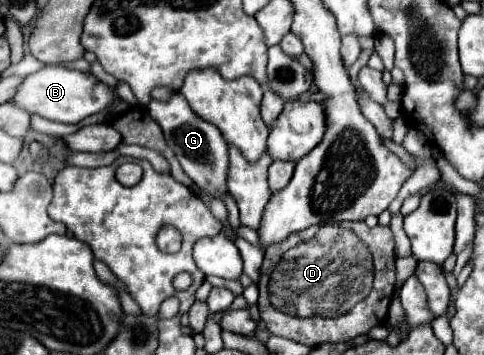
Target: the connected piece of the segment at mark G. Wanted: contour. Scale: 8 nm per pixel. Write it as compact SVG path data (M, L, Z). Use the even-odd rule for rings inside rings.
M173 92L167 100L151 100L147 106L151 118L155 118L155 122L159 122L167 144L171 146L171 150L175 152L177 160L181 162L183 170L187 176L191 176L195 180L195 184L199 188L203 188L205 192L213 194L215 198L221 198L221 194L227 192L227 166L229 166L229 152L227 152L227 142L223 138L223 134L219 132L217 126L213 126L211 122L205 122L203 118L199 118L191 106L187 104L187 100L183 98L181 92Z

